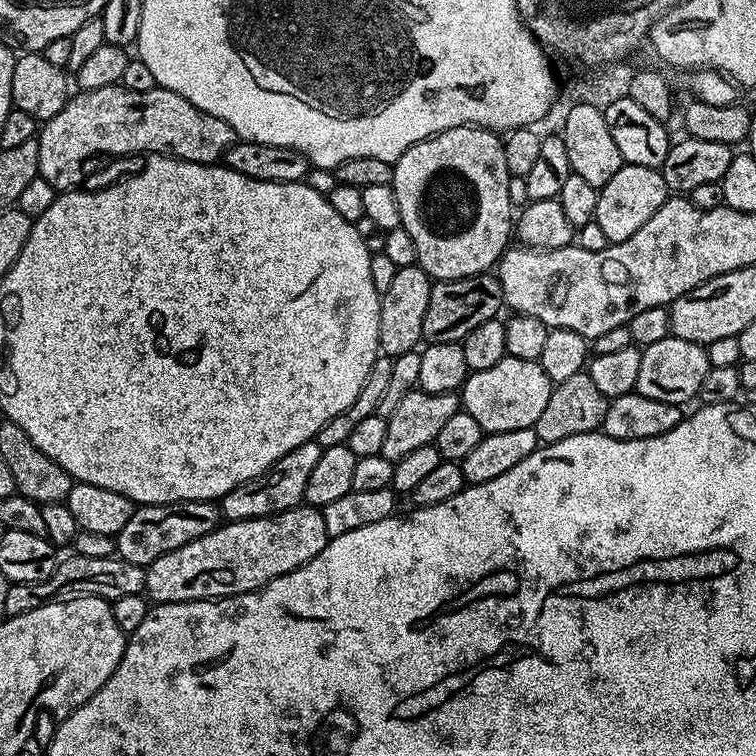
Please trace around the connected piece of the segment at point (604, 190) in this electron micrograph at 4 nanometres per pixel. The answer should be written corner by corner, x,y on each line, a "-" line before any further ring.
623,163
621,168
597,191
597,206
594,220
602,228
609,244
626,242
670,199
663,171
650,166
634,166

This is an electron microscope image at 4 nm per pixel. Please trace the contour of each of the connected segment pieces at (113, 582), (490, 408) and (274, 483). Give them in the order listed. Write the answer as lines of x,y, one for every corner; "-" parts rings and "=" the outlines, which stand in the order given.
75,554
69,556
69,560
61,559
54,572
45,580
9,583
6,590
6,606
2,610
3,615
9,617
26,614
26,610
34,610
61,597
97,596
113,602
126,595
138,595
144,592
145,569
141,565
126,562
117,555
110,558
86,558
=
505,355
494,366
472,372
467,377
460,389
461,405
463,411
468,412
486,434
526,429
535,427
546,402
550,402
553,387
539,360
=
307,440
302,446
290,450
286,458
274,462
274,466
270,466
270,470
266,470
258,478
242,482
242,486
234,486
234,490
227,492
218,501
221,517
228,522
253,520
297,507
303,501
306,481
314,471
314,465
318,462
321,451
320,445
315,440

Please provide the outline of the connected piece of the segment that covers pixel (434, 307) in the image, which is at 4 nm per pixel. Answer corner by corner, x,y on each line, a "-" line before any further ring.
483,274
457,280
437,280
430,290
421,334
428,344
461,342
482,322
497,319
501,315
500,308
504,307
502,286
495,275

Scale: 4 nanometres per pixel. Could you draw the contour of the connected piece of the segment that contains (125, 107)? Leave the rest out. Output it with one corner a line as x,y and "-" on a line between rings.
111,84
102,86
102,90
77,91
65,102
58,114
43,121
38,139
38,175
54,189
72,190
83,185
80,183
88,172
88,160
95,156
132,156
135,152
144,152
143,154
176,156
179,160
199,164
214,164
223,161
224,152
236,143
238,137
229,124
222,122
222,118
214,118
214,114
198,110
186,102
182,94
174,94
159,86
139,92
120,84

